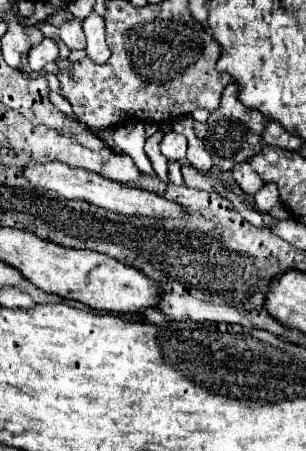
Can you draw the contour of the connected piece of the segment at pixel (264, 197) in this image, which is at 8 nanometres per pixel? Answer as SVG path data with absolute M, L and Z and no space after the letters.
M266 182L266 184L258 190L258 194L254 194L254 198L256 198L258 208L264 210L264 212L268 212L268 210L280 200L280 194L278 194L278 188L274 186L274 182Z

